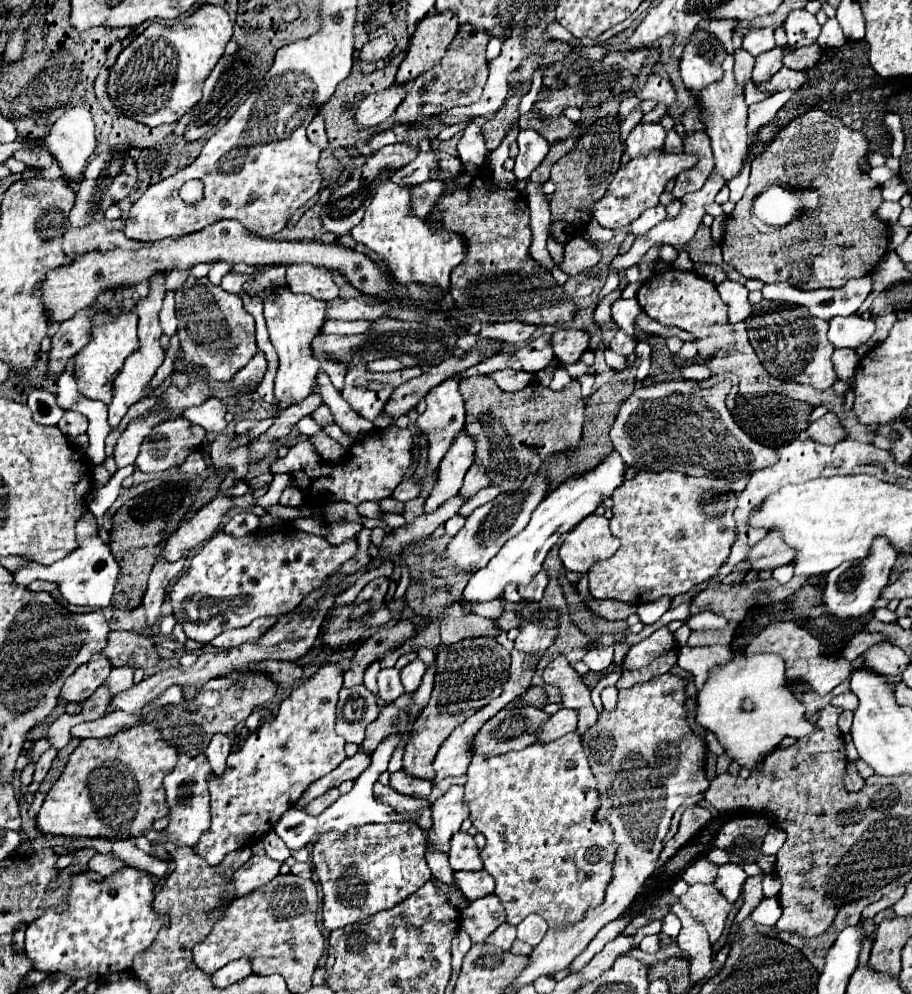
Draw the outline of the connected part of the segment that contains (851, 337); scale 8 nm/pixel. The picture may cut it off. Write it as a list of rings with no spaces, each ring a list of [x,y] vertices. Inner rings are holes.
[[[836,316],[834,320],[830,320],[830,328],[828,328],[828,340],[836,346],[836,348],[858,348],[858,346],[866,346],[868,340],[874,334],[874,322],[872,320],[864,320],[860,316]]]

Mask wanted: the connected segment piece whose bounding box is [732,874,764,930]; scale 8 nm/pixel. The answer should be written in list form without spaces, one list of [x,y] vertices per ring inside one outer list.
[[[756,874],[756,876],[748,876],[744,886],[742,886],[742,906],[734,918],[734,930],[738,926],[738,922],[742,922],[750,912],[752,908],[760,902],[762,898],[762,880],[764,880],[764,874]]]

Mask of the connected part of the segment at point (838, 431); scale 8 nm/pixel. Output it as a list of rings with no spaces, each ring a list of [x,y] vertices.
[[[828,412],[820,420],[812,422],[804,430],[802,436],[810,438],[814,442],[820,442],[820,444],[836,444],[836,442],[840,442],[844,438],[844,430],[842,430],[838,418],[832,412]]]

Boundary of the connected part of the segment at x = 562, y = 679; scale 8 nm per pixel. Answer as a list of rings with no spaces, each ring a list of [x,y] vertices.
[[[556,656],[546,668],[544,668],[544,682],[558,688],[562,696],[562,706],[566,708],[578,708],[578,734],[584,736],[584,732],[598,722],[598,712],[590,700],[590,690],[582,682],[580,674],[570,666],[566,656]]]

